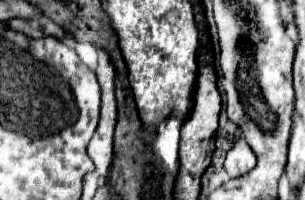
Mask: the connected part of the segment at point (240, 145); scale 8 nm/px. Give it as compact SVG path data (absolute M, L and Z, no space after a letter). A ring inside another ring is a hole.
M239 138L235 142L235 146L227 152L227 158L225 158L225 170L231 178L237 178L237 176L243 176L247 174L251 168L255 166L255 154L251 150L251 146Z

